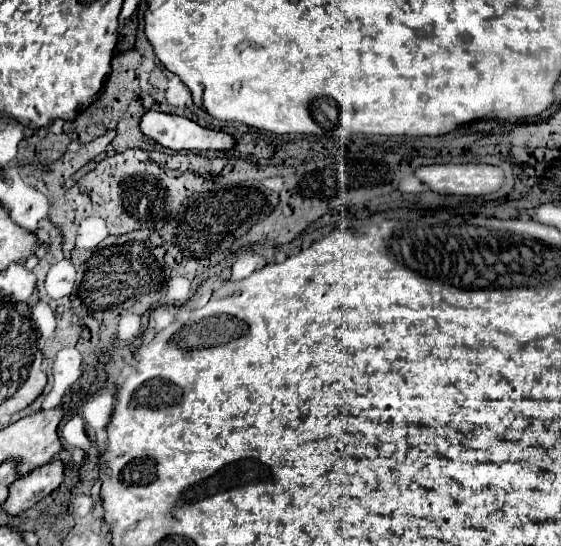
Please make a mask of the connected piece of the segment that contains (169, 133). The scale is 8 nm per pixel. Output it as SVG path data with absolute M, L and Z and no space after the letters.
M149 110L141 118L141 132L171 150L229 150L235 140L225 132L215 132L189 118Z

